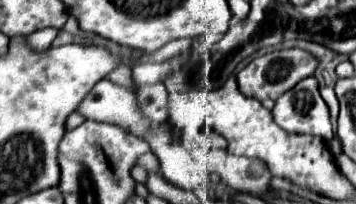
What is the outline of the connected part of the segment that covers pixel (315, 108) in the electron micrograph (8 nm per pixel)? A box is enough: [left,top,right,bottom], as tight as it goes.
[272,78,332,140]

